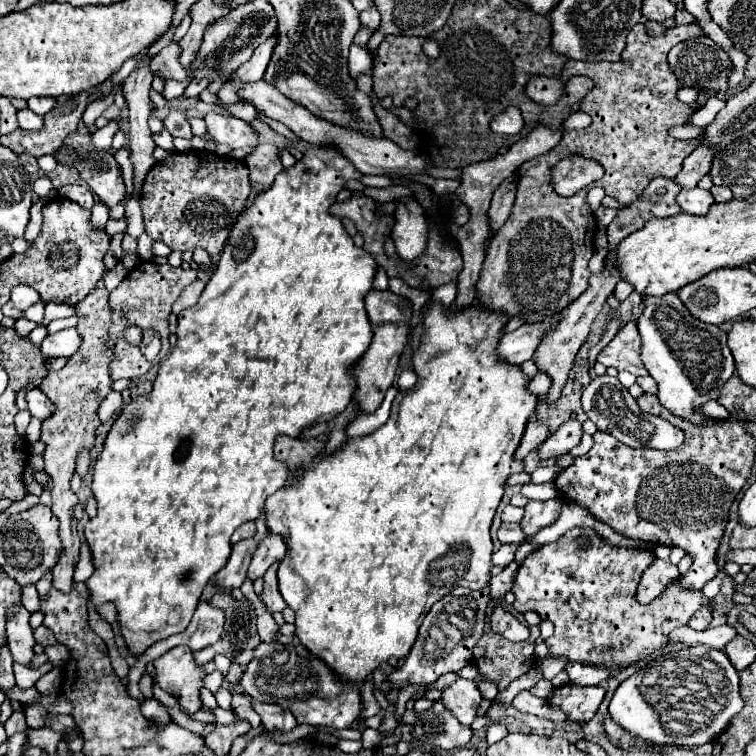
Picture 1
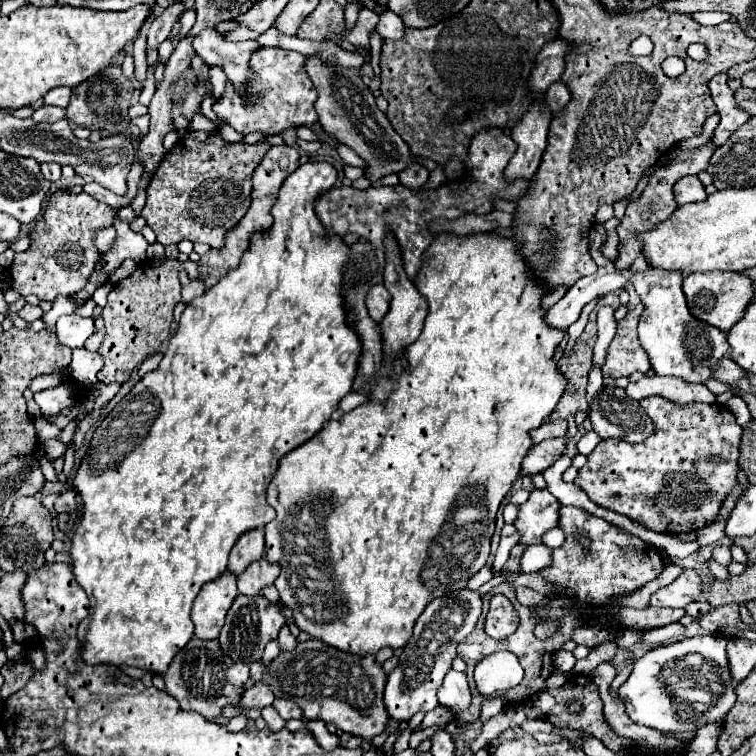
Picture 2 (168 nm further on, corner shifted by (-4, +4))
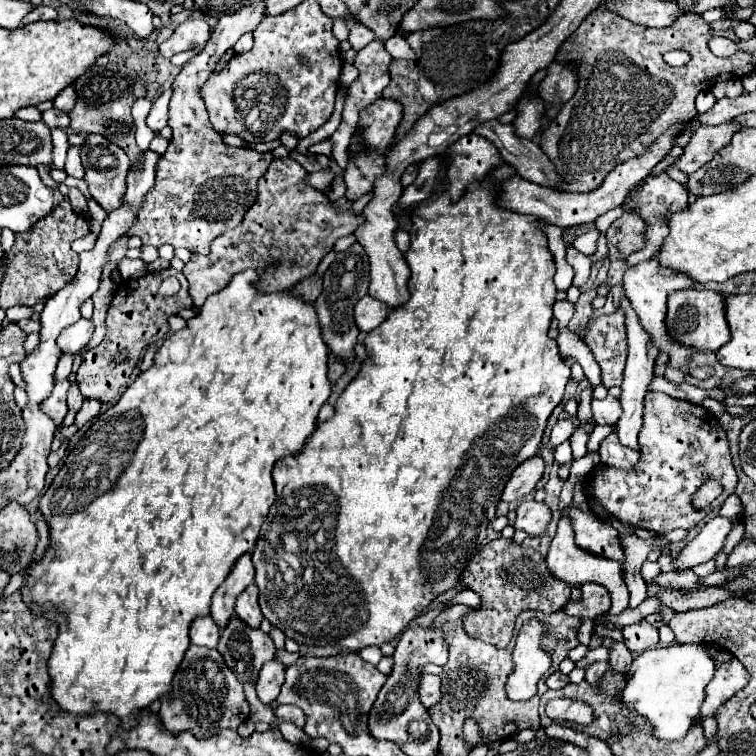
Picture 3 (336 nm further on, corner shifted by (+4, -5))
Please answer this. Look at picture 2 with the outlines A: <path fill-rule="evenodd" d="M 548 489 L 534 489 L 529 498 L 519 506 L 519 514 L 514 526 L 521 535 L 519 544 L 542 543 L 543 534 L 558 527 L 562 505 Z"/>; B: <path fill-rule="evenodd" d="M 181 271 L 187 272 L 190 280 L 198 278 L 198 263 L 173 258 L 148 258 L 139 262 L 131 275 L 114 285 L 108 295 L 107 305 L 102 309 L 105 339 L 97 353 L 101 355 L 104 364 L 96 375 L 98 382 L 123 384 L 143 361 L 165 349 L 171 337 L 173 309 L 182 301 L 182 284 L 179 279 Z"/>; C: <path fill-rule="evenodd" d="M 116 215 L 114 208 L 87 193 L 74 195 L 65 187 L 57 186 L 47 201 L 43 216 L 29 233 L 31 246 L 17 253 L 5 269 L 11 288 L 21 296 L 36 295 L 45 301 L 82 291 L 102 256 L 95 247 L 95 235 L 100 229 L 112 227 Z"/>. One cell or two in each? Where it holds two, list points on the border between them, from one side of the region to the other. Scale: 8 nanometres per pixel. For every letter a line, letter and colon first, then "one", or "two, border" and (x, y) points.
A: one
B: one
C: one

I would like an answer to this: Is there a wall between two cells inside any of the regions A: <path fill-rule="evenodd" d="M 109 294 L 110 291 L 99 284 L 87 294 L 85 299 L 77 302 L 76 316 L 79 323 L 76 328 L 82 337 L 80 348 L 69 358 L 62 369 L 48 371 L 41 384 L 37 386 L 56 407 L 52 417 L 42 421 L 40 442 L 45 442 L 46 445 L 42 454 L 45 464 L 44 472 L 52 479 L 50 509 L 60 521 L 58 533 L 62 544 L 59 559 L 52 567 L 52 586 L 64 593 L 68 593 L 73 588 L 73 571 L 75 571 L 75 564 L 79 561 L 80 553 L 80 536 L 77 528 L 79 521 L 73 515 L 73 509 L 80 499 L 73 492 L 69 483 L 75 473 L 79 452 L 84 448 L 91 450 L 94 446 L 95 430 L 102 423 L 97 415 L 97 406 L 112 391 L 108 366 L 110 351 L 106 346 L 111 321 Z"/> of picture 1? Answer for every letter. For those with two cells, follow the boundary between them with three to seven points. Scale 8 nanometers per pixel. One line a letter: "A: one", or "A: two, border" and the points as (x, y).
A: one

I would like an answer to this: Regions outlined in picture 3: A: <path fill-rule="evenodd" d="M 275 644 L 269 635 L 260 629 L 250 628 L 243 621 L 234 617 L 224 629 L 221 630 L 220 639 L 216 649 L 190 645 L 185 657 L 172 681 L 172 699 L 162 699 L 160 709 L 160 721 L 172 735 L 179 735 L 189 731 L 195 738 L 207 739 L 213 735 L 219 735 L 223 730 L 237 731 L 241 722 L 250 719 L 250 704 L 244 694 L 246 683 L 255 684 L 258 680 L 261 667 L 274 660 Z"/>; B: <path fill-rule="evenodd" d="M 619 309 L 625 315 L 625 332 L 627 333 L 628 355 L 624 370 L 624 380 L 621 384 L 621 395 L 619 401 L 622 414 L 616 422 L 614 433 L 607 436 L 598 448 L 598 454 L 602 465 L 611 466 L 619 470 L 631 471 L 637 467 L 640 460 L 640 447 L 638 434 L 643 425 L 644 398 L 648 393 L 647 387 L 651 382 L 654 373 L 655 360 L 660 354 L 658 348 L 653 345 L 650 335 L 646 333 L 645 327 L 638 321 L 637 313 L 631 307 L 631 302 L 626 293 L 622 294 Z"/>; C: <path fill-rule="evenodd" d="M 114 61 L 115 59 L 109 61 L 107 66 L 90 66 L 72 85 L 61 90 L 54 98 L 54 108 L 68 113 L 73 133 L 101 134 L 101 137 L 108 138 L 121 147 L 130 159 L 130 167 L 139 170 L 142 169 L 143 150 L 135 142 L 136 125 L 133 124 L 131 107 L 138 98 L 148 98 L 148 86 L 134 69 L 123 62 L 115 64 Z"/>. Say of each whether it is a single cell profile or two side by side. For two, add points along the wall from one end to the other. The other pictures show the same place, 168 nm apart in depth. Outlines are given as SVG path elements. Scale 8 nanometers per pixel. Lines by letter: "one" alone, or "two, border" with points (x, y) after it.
A: two, border (216, 648), (234, 676), (244, 684)
B: two, border (615, 432), (617, 439), (623, 445), (635, 449), (639, 453)
C: two, border (72, 85), (77, 96), (74, 106), (67, 112)

